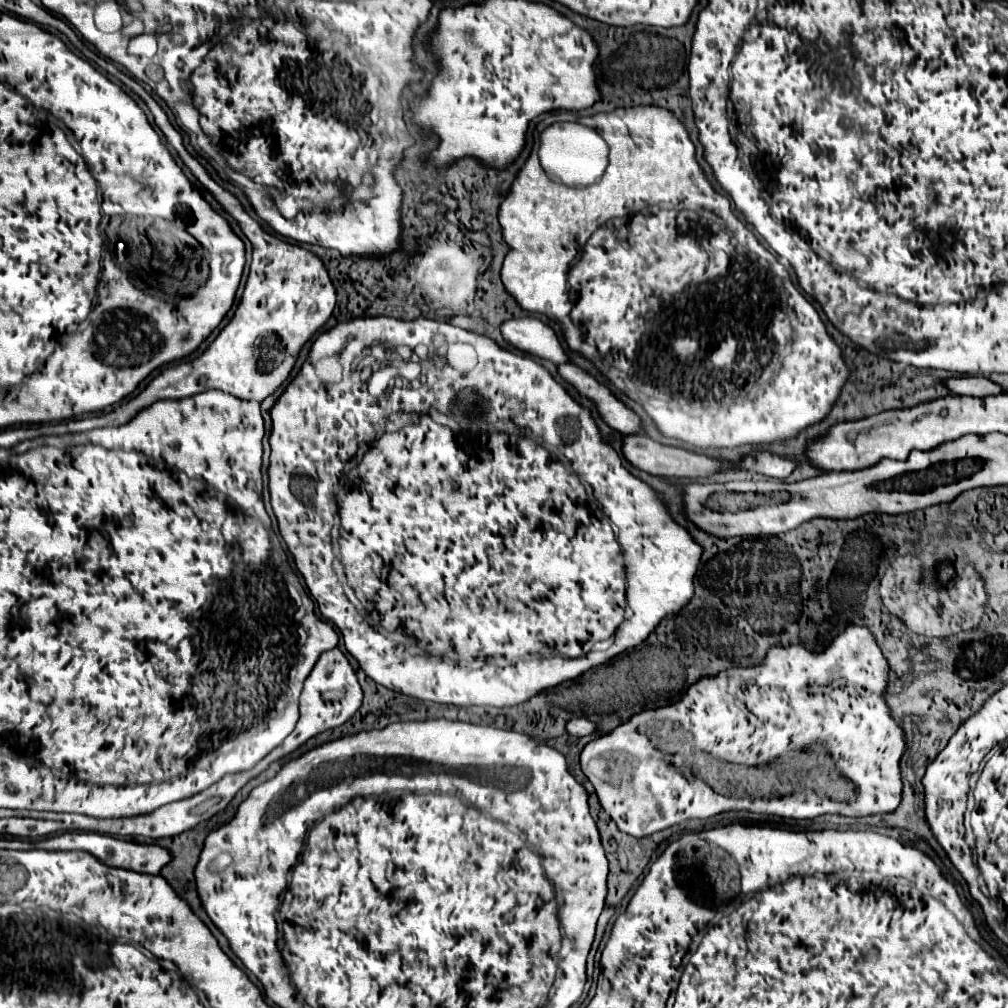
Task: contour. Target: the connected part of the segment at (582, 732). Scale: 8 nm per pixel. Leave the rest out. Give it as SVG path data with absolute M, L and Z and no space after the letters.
M573 718L567 722L567 732L571 736L589 736L597 730L597 724L589 722L587 718Z

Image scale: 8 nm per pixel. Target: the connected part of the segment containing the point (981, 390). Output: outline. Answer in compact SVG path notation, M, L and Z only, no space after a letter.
M963 376L963 378L949 378L945 380L949 390L959 396L989 396L989 394L1003 394L1005 390L991 382L985 376Z

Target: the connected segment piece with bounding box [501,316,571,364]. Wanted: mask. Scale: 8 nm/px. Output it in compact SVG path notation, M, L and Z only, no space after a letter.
M531 316L513 318L501 326L501 332L503 332L503 338L519 350L547 358L557 364L571 362L569 354L563 350L561 342L559 342L555 330L537 318L531 318Z

